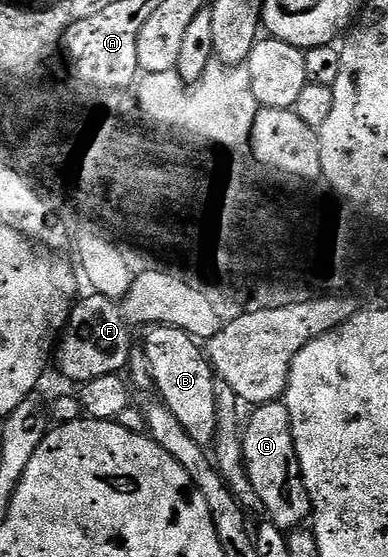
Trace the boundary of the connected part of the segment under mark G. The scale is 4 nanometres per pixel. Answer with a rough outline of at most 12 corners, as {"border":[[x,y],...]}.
{"border":[[281,400],[245,418],[248,489],[278,529],[311,516]]}

